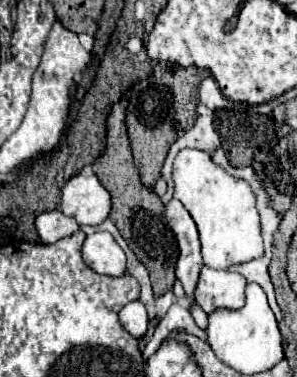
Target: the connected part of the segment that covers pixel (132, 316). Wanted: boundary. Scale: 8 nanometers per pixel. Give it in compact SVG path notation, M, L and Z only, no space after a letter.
M131 301L127 303L121 313L119 313L119 321L121 325L135 337L141 339L147 333L147 325L149 325L149 317L147 317L147 309L141 301Z

